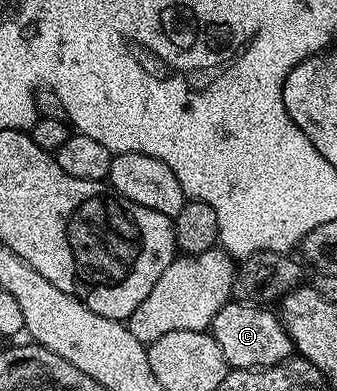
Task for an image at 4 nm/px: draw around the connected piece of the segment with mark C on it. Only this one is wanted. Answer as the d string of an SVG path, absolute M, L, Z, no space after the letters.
M228 302L221 306L221 310L217 310L209 331L217 346L221 346L221 354L225 354L225 362L232 369L271 368L284 360L290 360L293 355L293 345L286 326L267 306Z

